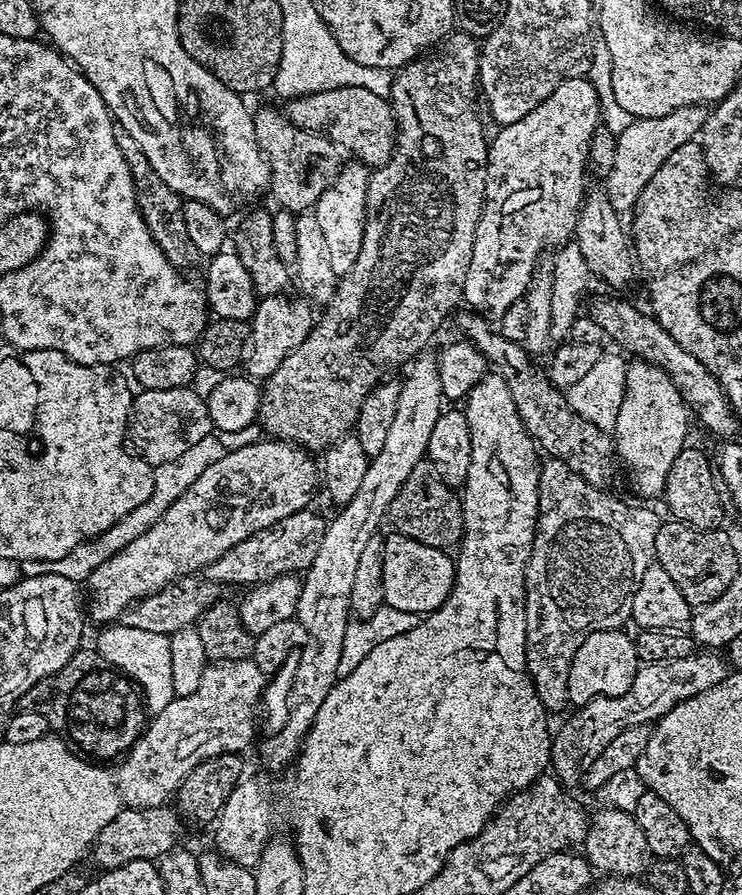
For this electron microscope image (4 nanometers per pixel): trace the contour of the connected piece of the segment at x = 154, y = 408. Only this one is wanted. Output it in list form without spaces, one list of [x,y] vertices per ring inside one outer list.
[[[191,387],[174,390],[145,388],[135,393],[132,411],[128,414],[126,436],[131,447],[146,463],[155,466],[170,462],[178,458],[178,454],[190,450],[190,446],[202,442],[202,438],[213,435],[214,429],[205,397],[192,391]]]

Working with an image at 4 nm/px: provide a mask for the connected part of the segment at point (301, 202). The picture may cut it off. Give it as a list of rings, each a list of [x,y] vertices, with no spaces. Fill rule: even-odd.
[[[264,108],[259,113],[253,115],[254,134],[260,147],[260,152],[264,155],[264,160],[268,163],[268,183],[270,193],[277,200],[279,207],[293,214],[309,211],[316,203],[320,195],[328,188],[333,176],[338,171],[336,155],[338,149],[331,140],[327,140],[318,132],[311,132],[305,128],[299,128],[294,122],[290,122],[283,111],[276,108]]]

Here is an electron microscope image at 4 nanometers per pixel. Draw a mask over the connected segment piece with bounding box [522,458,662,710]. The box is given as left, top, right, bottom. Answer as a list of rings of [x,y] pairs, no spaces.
[[[545,459],[539,465],[540,511],[536,533],[522,581],[524,613],[524,663],[537,698],[545,709],[565,707],[568,698],[568,671],[578,646],[590,634],[620,630],[629,623],[632,596],[642,574],[653,563],[656,535],[662,523],[648,508],[631,508],[616,496],[596,488],[576,475],[562,461]]]

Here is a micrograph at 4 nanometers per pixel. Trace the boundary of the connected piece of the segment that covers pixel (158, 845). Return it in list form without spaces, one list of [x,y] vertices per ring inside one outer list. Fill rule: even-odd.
[[[161,806],[159,808],[125,808],[102,829],[94,845],[97,869],[121,868],[126,862],[139,860],[159,861],[160,857],[171,852],[181,843],[180,824],[182,817],[175,807]]]

